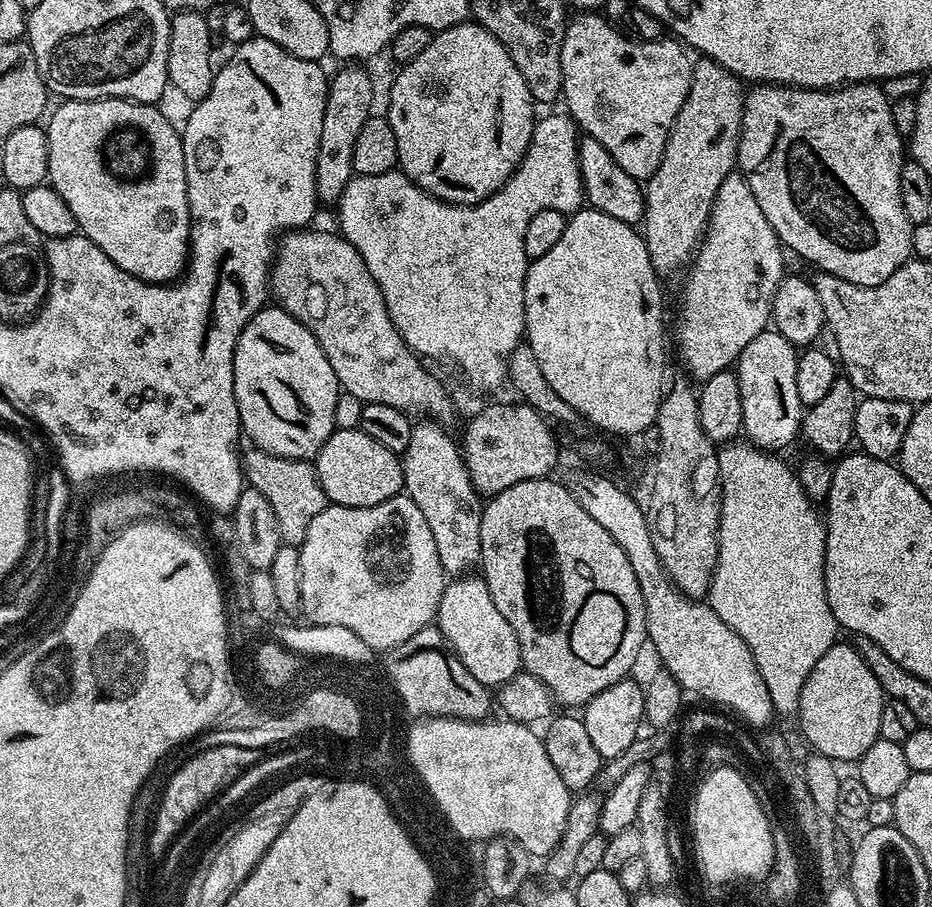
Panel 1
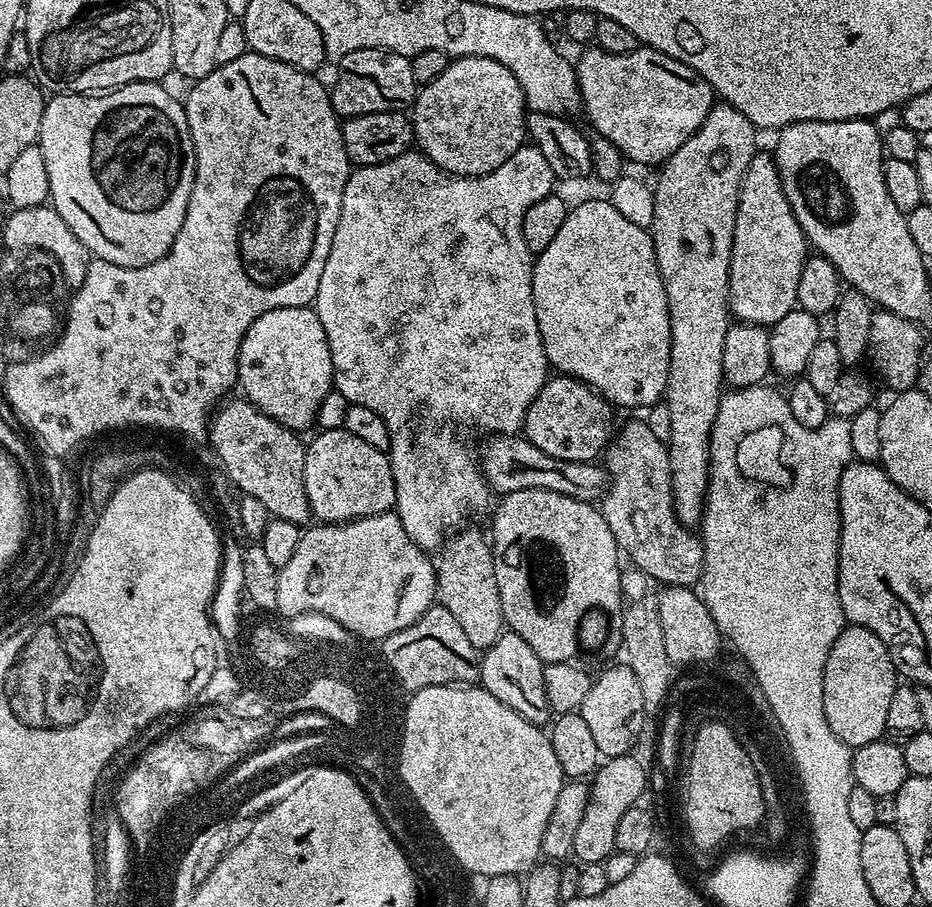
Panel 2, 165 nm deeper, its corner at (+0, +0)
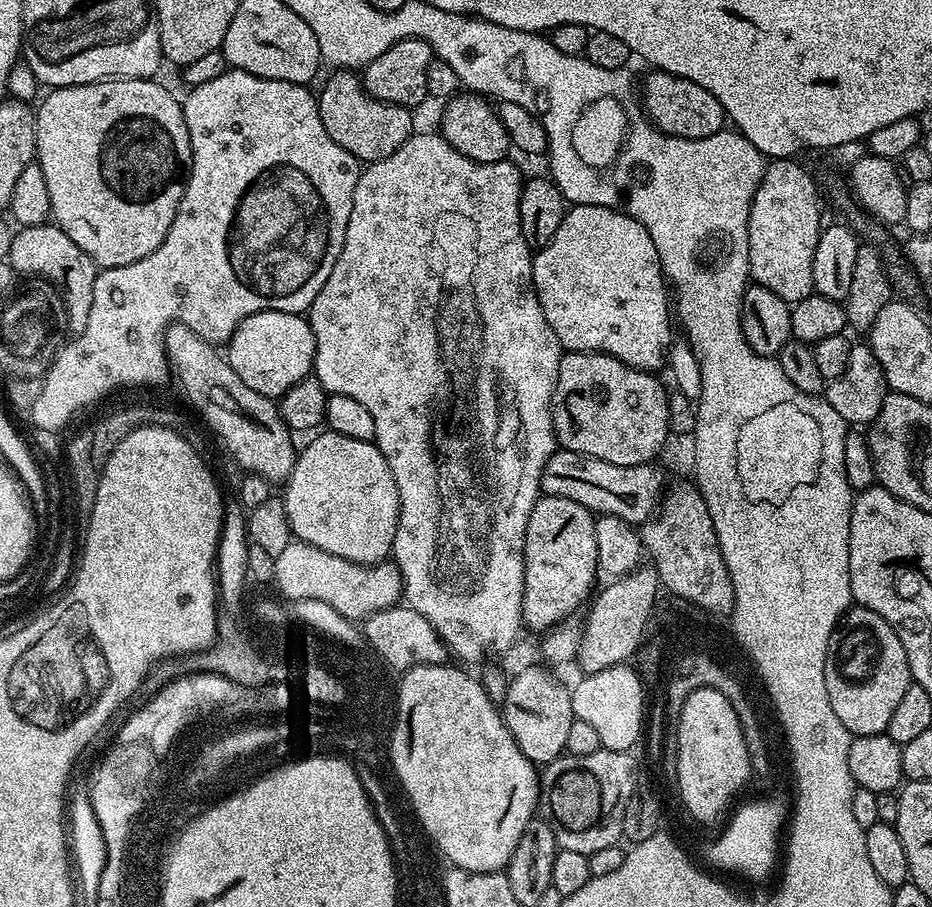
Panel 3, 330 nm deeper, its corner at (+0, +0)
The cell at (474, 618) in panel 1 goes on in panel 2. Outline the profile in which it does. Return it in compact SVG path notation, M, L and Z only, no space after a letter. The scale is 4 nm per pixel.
M504 630L493 645L483 649L478 680L487 692L498 698L498 702L510 706L510 710L522 714L522 718L531 724L544 726L550 720L548 699L544 693L544 666L544 661L526 646L526 642L522 642L520 635Z

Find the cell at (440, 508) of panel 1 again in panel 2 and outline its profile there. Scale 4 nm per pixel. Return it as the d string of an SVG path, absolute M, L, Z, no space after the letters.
M463 529L456 538L445 541L442 560L437 561L437 597L441 607L450 611L458 621L458 626L466 633L466 638L478 650L489 648L504 631L505 622L502 614L502 600L498 593L498 582L495 581L492 547L487 539L476 530Z

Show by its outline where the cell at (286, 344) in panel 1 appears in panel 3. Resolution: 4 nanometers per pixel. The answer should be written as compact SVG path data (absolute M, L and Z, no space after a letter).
M259 312L246 318L234 330L226 345L230 366L258 394L279 398L299 380L305 380L316 363L316 339L312 325L294 312Z

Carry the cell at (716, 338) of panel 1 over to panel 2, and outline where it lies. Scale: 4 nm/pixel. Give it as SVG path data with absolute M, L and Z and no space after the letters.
M764 150L757 151L746 170L738 198L738 218L734 222L734 246L730 254L729 313L737 321L765 326L776 324L778 318L786 318L786 314L797 307L798 278L802 278L802 266L809 252L810 245L804 239L802 228L798 226L798 218L794 218L790 202L786 202L775 159L769 153L767 156Z

